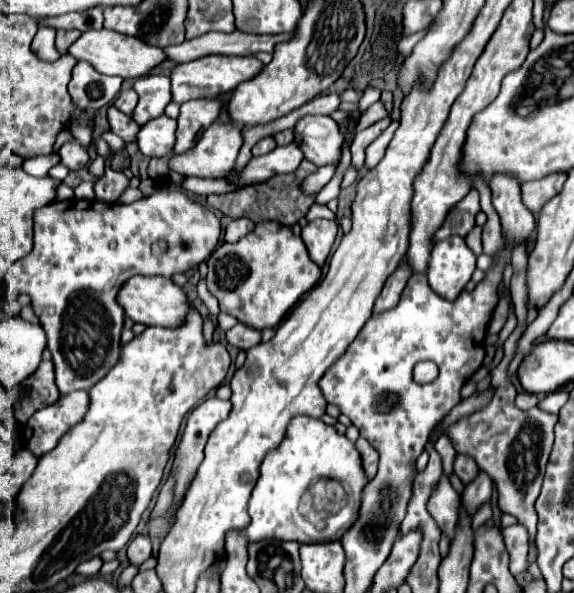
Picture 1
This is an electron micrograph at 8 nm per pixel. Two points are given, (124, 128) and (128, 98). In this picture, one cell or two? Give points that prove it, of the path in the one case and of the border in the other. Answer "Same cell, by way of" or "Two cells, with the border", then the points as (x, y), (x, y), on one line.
Two cells, with the border (111, 106), (116, 107), (116, 109), (119, 109), (120, 111), (122, 111), (122, 113), (125, 113), (126, 115), (130, 116)

